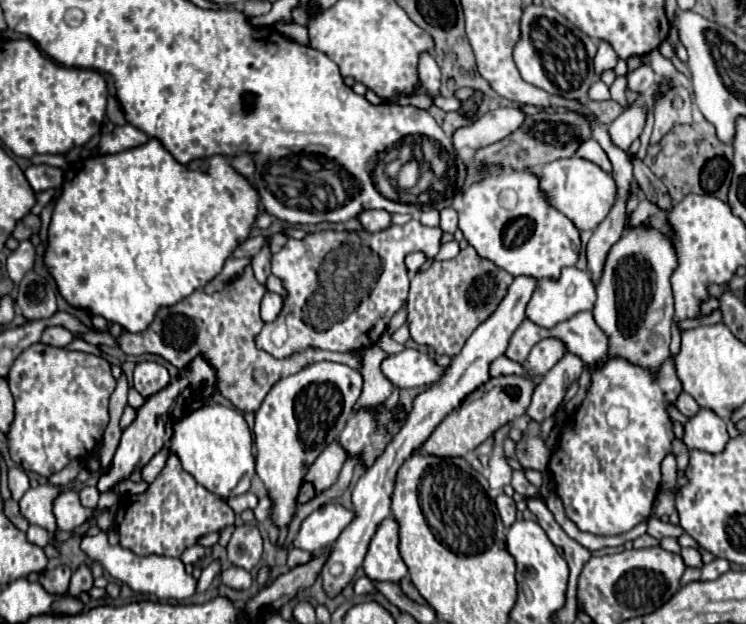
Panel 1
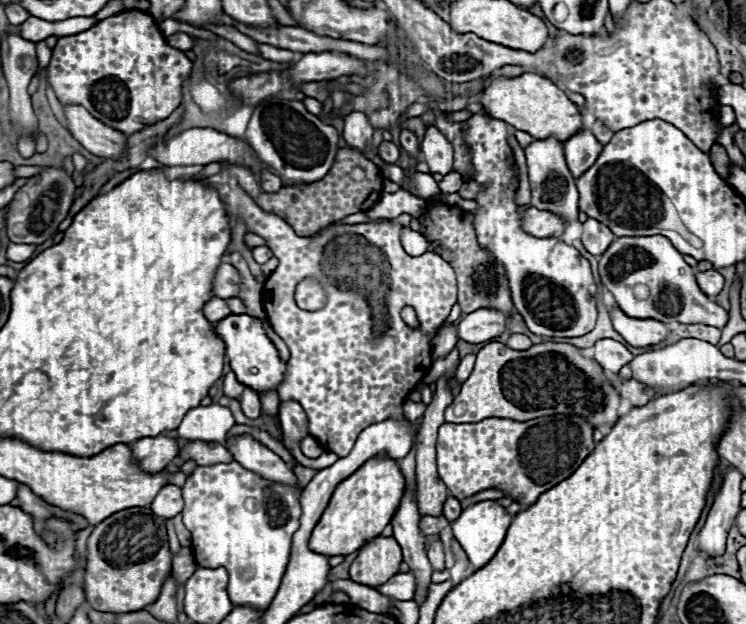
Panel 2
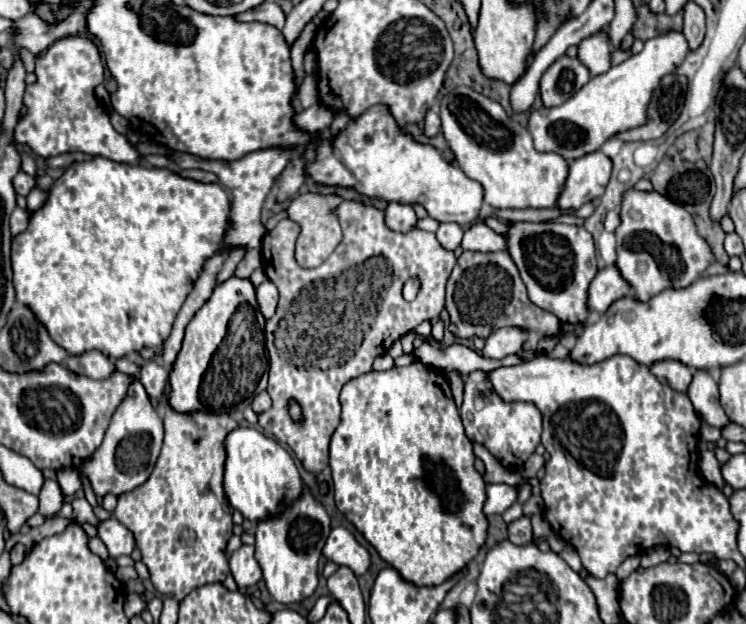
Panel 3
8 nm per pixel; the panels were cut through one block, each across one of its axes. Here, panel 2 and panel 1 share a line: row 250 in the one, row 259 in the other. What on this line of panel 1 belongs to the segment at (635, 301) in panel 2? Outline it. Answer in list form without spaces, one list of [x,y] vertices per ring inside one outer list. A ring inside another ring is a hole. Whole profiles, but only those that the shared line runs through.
[[[636,226],[630,232],[624,232],[620,240],[608,250],[602,278],[596,286],[596,306],[594,320],[596,324],[608,332],[608,340],[612,340],[612,358],[626,358],[632,364],[656,370],[666,358],[670,358],[670,326],[674,318],[674,298],[670,276],[678,268],[678,256],[674,250],[674,242],[660,230],[652,226]]]

